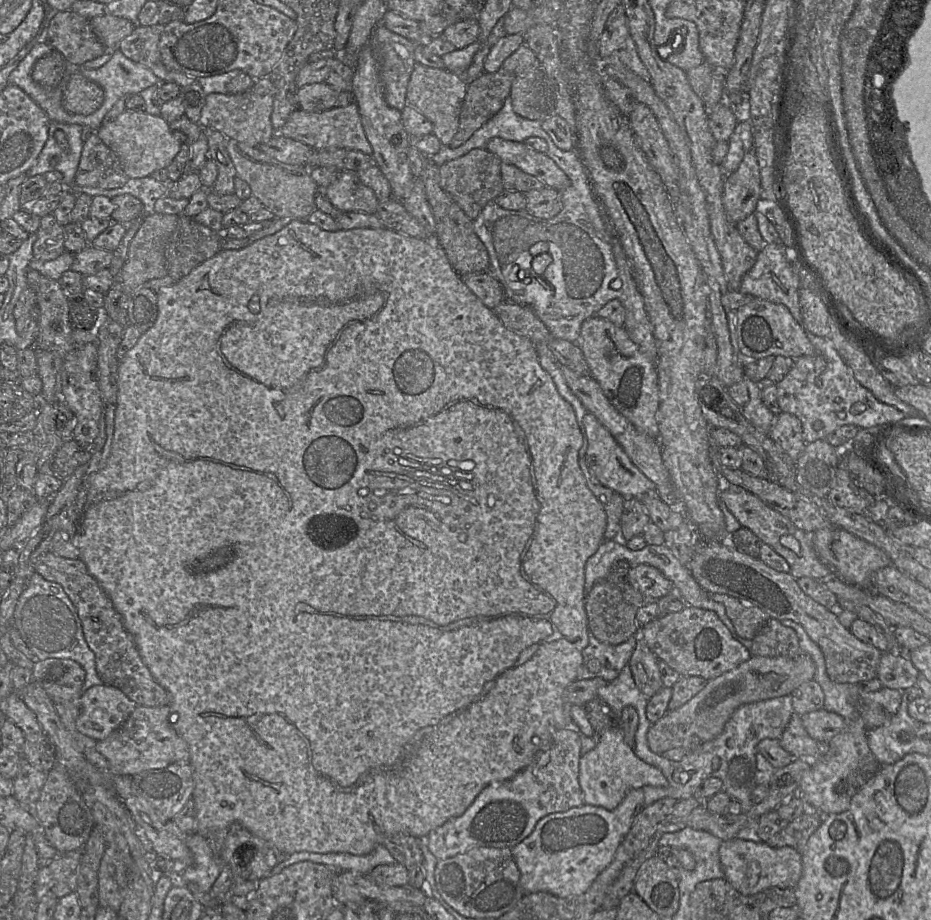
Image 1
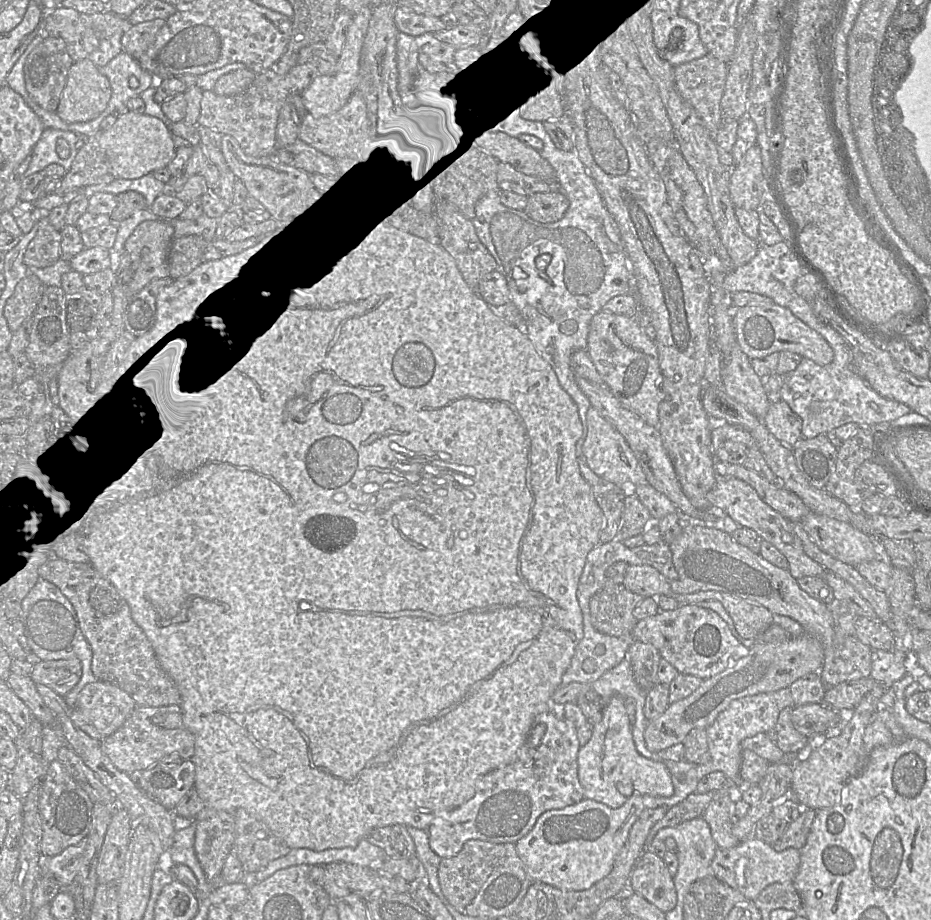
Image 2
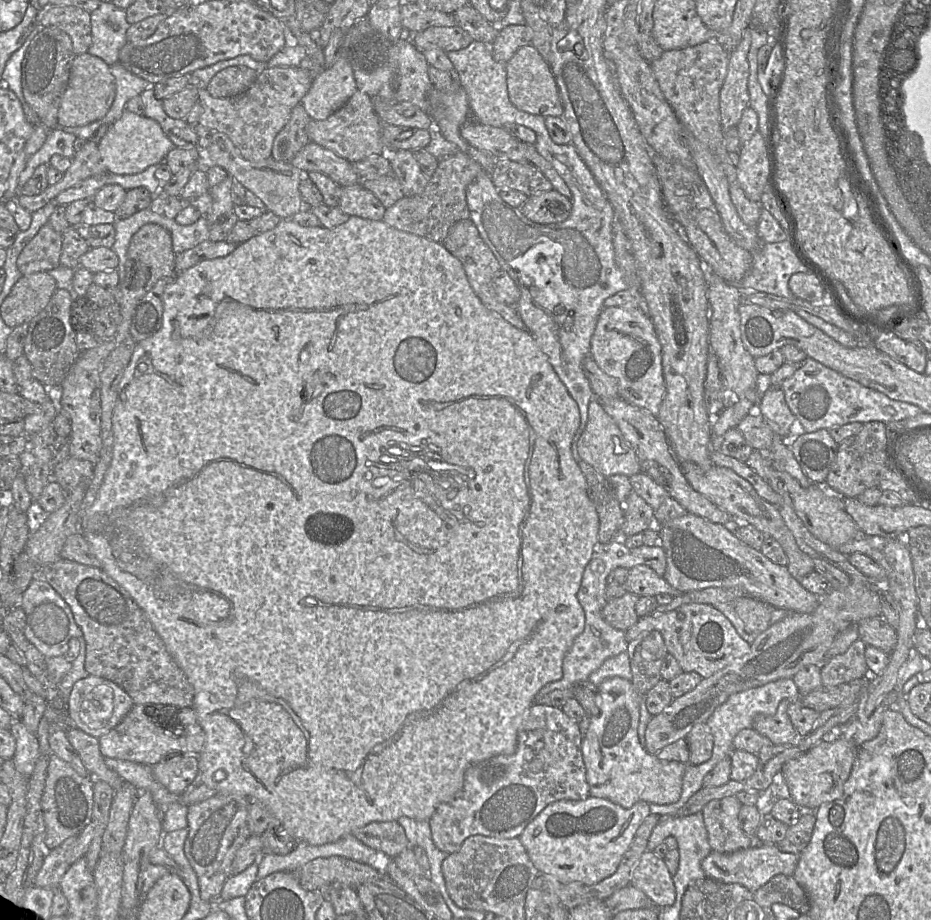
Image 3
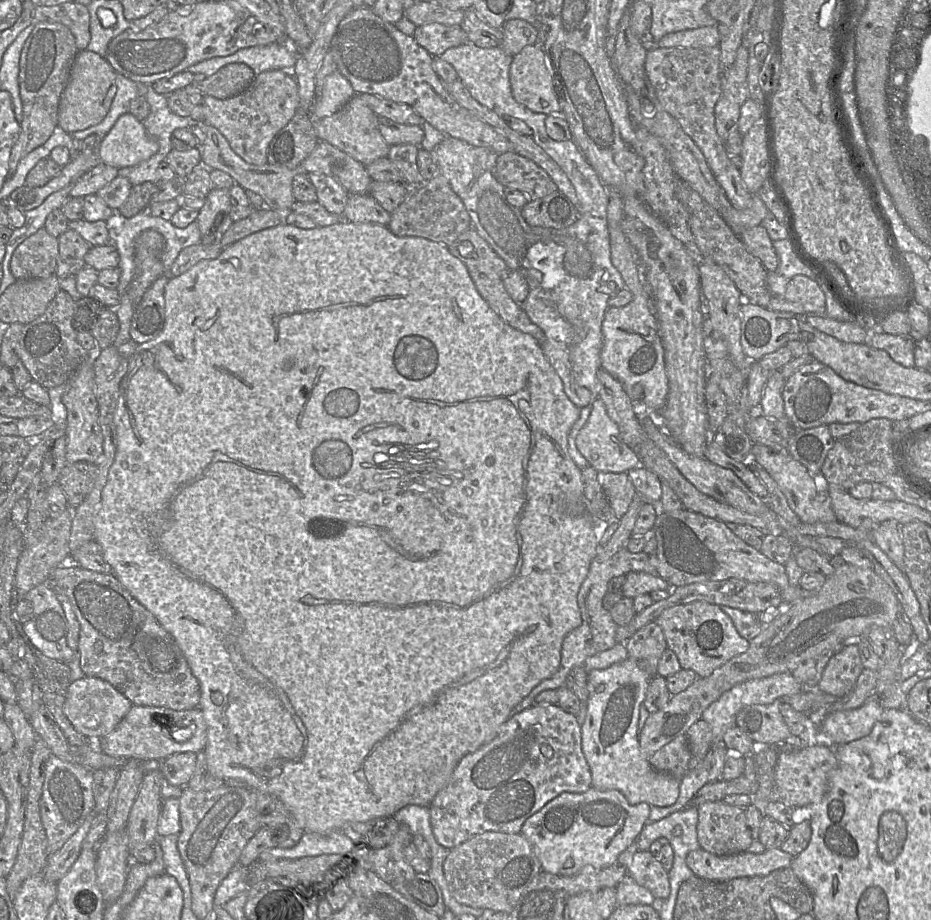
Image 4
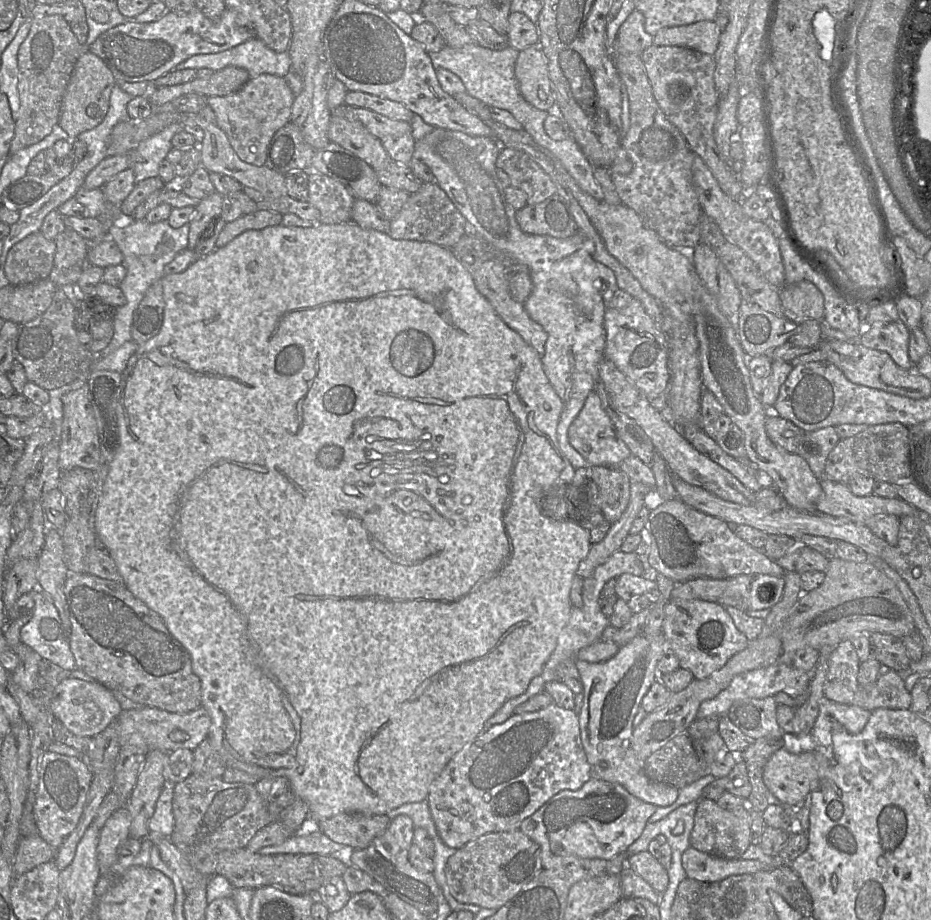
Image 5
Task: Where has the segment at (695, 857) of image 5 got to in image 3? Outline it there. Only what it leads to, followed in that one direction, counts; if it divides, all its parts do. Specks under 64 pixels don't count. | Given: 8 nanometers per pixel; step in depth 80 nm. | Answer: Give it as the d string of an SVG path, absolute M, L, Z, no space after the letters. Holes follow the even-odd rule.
M774 844L750 846L732 853L712 851L701 863L706 877L723 883L737 883L751 891L756 891L766 884L772 877L783 874L792 876L799 860L799 854L781 852Z

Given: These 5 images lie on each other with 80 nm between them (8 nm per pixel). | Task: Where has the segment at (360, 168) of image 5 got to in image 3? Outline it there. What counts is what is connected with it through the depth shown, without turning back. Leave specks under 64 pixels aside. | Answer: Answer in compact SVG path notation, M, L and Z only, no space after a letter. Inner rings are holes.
M313 142L305 145L290 161L290 164L303 172L321 172L341 187L361 181L351 162Z

